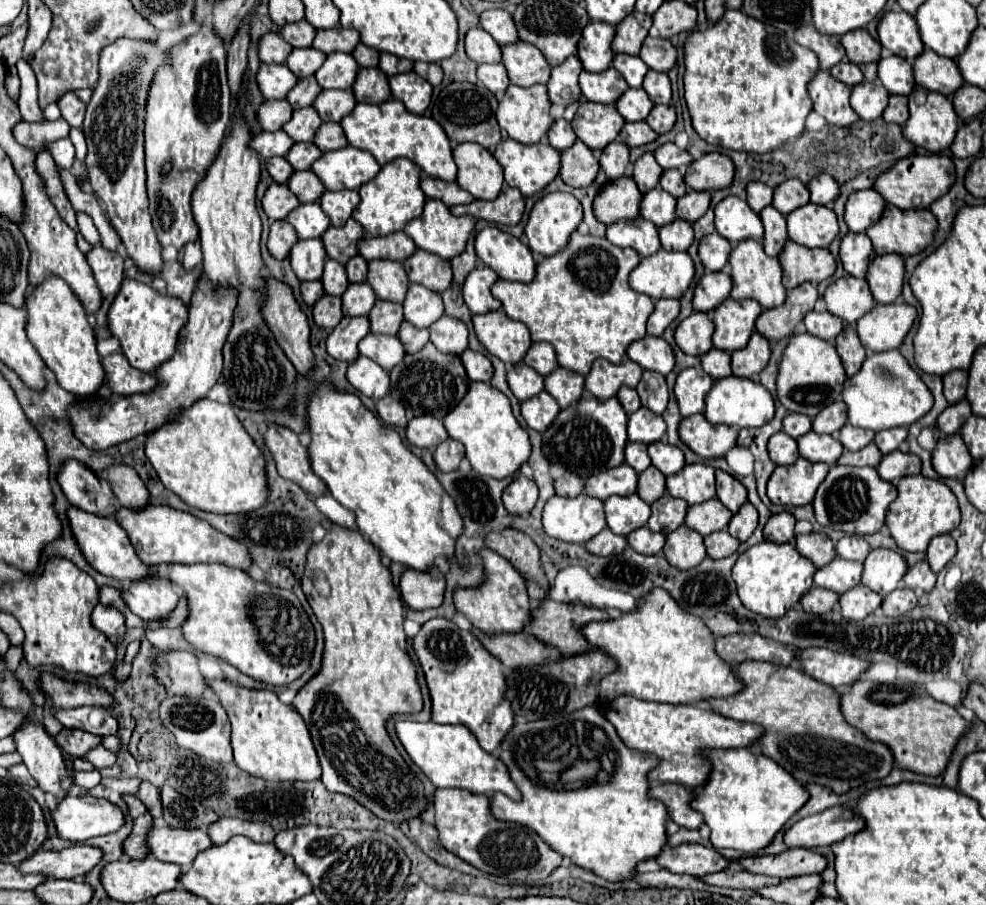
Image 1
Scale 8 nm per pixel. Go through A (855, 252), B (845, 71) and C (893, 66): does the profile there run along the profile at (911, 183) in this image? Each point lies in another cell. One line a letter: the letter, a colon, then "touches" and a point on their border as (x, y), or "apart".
A: apart
B: apart
C: apart

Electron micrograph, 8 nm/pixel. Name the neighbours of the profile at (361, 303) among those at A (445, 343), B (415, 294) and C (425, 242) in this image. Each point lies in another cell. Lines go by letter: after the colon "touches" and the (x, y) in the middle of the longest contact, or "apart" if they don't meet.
A: apart
B: apart
C: apart

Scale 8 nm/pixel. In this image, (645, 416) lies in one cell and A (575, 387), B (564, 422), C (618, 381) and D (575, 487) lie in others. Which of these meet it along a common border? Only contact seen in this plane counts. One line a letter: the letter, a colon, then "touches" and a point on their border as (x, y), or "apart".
A: apart
B: touches (626, 428)
C: apart
D: apart

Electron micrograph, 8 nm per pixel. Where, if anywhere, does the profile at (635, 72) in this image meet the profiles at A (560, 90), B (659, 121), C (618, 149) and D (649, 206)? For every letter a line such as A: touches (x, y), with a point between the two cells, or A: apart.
A: apart
B: apart
C: apart
D: apart

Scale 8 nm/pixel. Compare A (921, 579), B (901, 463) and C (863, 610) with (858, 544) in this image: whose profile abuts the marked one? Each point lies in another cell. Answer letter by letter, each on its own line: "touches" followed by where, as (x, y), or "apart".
A: apart
B: apart
C: apart

